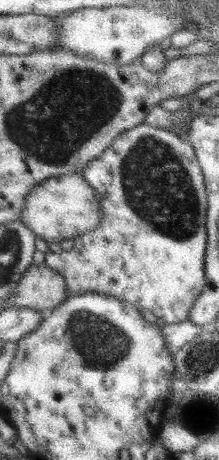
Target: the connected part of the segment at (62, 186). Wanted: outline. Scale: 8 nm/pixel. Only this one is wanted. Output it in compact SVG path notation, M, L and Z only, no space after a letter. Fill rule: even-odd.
M81 173L55 176L42 181L29 190L24 198L24 206L18 220L47 242L61 242L67 237L74 238L88 232L97 227L102 216L93 188L83 179Z

